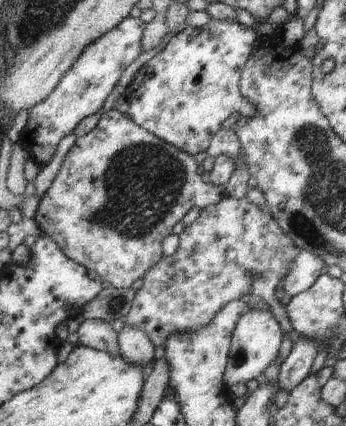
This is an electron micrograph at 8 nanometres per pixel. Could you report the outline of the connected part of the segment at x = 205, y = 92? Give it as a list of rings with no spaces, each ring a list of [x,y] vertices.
[[[212,18],[201,27],[185,27],[170,39],[161,52],[146,62],[128,84],[124,92],[129,102],[126,115],[137,126],[181,152],[186,152],[192,157],[206,152],[213,135],[222,128],[223,122],[231,114],[240,114],[241,118],[253,118],[257,114],[255,106],[241,96],[239,81],[241,71],[258,41],[260,38],[256,35],[256,29],[247,28],[237,20]]]

